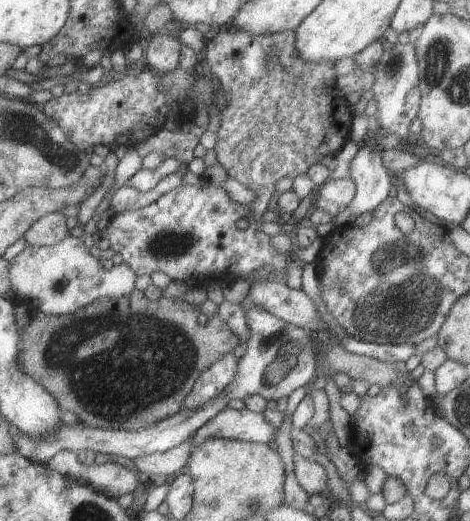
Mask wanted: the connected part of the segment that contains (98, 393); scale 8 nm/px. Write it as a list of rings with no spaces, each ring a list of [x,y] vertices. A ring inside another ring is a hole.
[[[134,289],[132,293],[128,293],[120,299],[98,299],[95,303],[68,316],[52,316],[41,312],[32,313],[31,322],[20,333],[22,335],[20,345],[22,371],[26,371],[30,377],[34,377],[34,381],[38,381],[39,385],[44,385],[50,391],[50,394],[57,398],[61,410],[74,413],[81,423],[92,428],[129,431],[153,427],[181,412],[186,397],[193,393],[193,387],[197,385],[200,375],[214,363],[220,361],[222,357],[226,357],[228,353],[234,353],[234,349],[241,344],[238,335],[230,329],[230,325],[225,323],[224,319],[221,319],[219,313],[205,317],[202,306],[192,305],[192,303],[182,301],[182,299],[176,300],[163,296],[158,301],[152,301],[145,295],[145,291],[140,291],[140,289]]]

